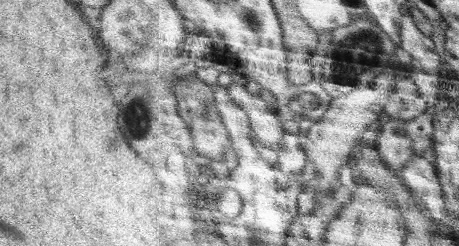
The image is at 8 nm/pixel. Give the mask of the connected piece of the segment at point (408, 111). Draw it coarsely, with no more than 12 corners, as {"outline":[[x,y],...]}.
{"outline":[[398,78],[385,111],[412,121],[429,109],[416,82]]}

